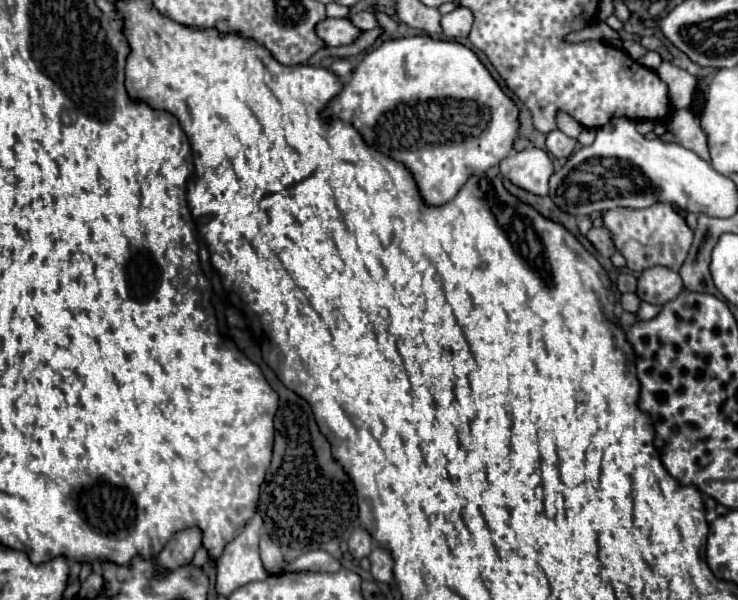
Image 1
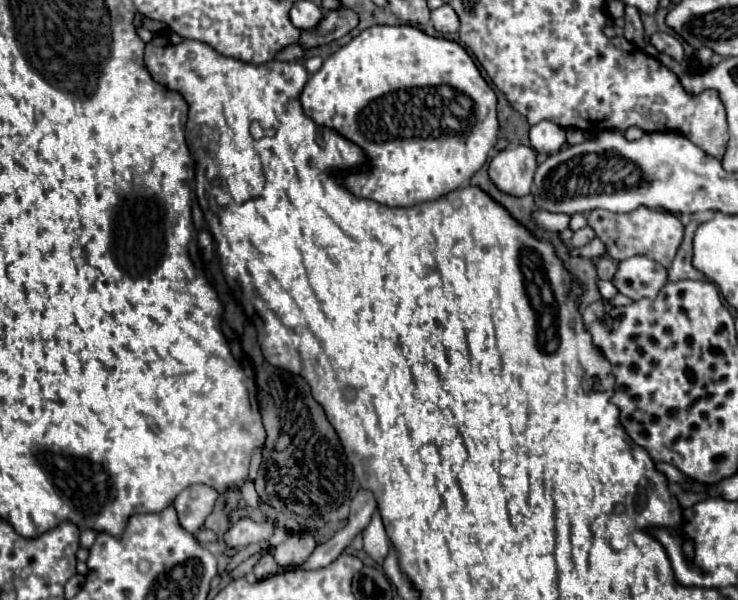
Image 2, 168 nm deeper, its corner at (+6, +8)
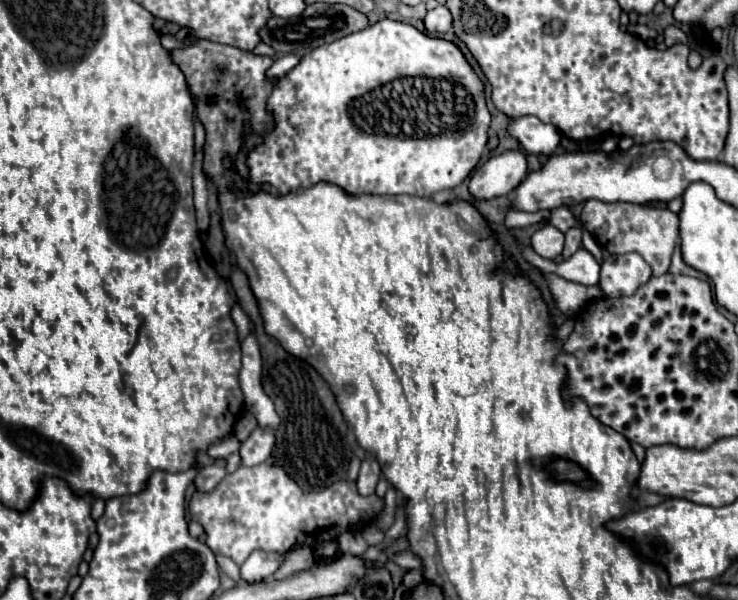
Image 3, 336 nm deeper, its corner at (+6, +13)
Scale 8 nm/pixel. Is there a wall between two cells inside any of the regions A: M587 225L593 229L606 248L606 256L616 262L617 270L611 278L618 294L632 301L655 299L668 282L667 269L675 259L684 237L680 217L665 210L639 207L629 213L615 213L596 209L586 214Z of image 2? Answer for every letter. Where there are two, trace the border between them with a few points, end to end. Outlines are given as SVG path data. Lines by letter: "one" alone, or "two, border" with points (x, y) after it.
A: two, border (616, 263), (625, 257), (644, 255), (658, 261), (666, 269)

